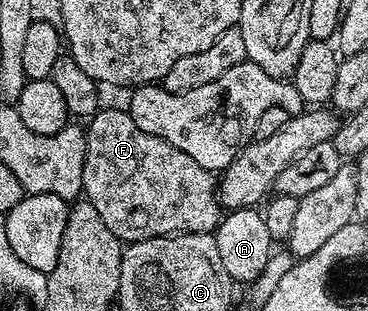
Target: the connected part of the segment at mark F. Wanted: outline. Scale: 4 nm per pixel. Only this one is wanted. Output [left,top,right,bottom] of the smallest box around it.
[85,108,220,244]

